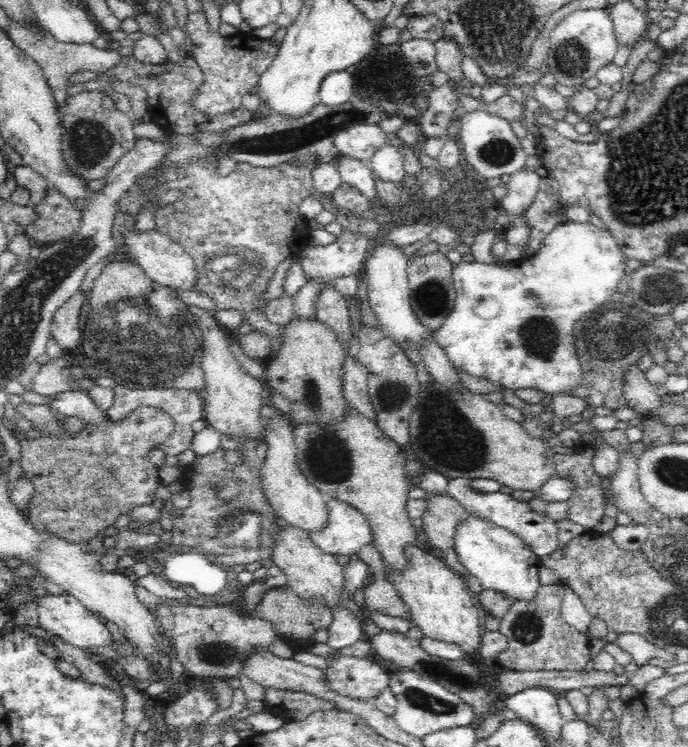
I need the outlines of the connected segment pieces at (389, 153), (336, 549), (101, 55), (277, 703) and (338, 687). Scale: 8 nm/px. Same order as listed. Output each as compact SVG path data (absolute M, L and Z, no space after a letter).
M388 143L374 154L368 165L378 180L396 185L396 182L402 180L405 174L404 158L399 148Z
M329 498L326 506L326 526L308 532L320 550L334 557L350 557L358 555L362 546L374 540L369 522L353 505Z
M10 19L9 23L10 38L43 70L44 79L47 80L47 84L52 90L58 108L64 107L66 104L67 90L71 87L71 77L74 74L82 73L84 70L104 73L104 70L114 68L121 60L120 52L116 49L100 49L93 44L63 43L56 40L47 31L32 32L33 28L25 22L16 22Z
M265 688L265 710L287 721L303 720L318 710L334 710L334 703L309 693Z
M334 656L324 669L330 689L352 698L368 700L375 704L376 698L389 686L389 672L378 662L354 656Z

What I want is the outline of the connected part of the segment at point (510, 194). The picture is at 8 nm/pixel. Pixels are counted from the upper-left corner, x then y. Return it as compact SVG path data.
M524 167L511 174L506 183L507 193L499 204L511 216L525 216L528 207L534 202L540 185L540 175L534 169Z

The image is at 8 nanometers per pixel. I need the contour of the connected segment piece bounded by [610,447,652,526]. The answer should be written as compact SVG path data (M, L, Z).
M630 447L619 450L617 472L611 478L611 494L615 505L620 511L626 512L633 520L632 523L650 526L652 506L646 502L638 484L638 456Z

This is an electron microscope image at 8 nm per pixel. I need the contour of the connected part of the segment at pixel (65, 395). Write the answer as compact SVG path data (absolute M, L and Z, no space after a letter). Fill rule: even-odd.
M66 391L50 396L48 406L56 413L67 417L82 417L85 424L102 424L106 420L107 411L100 409L86 391Z

